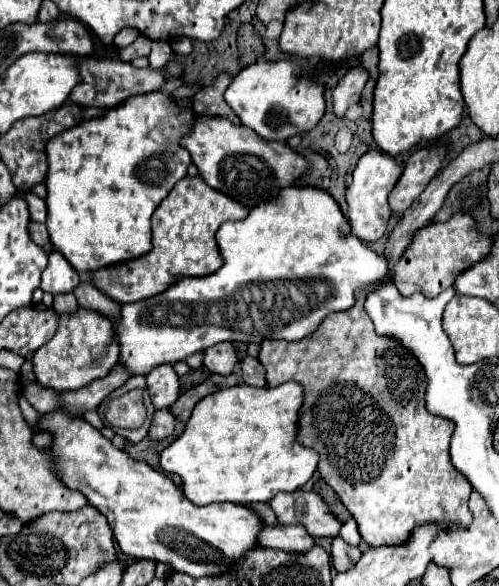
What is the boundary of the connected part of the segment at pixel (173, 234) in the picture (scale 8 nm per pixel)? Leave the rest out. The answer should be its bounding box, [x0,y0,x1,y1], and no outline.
[91,177,247,303]

